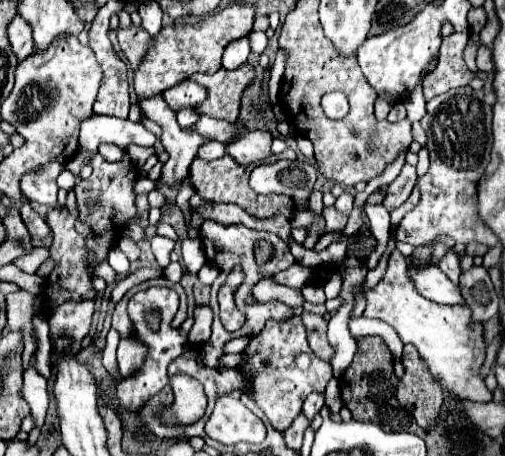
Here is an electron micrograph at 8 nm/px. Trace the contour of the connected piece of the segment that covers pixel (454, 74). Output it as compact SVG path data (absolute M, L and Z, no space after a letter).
M469 30L455 32L443 40L439 50L439 66L423 80L425 100L435 98L447 90L467 86L473 80L473 72L463 60L463 50L469 40Z

